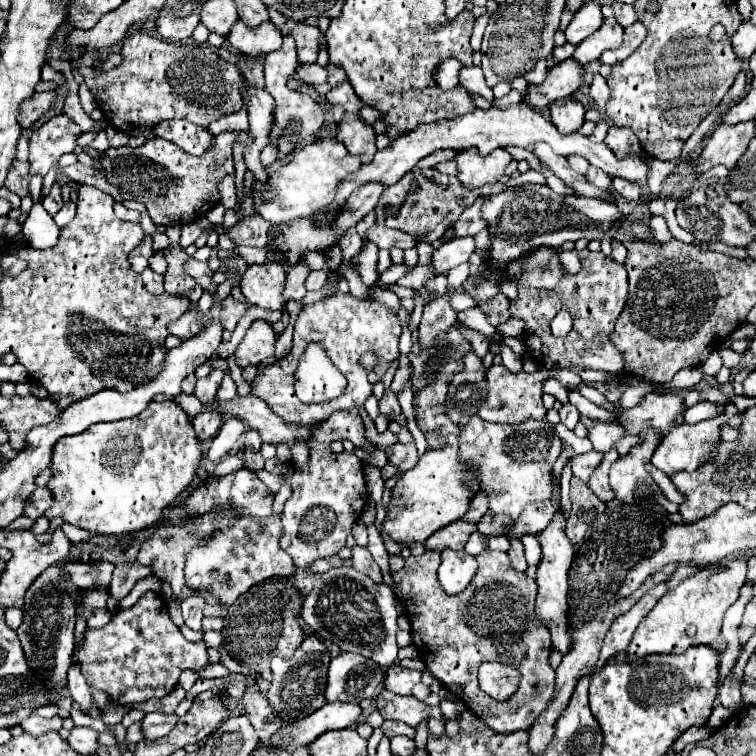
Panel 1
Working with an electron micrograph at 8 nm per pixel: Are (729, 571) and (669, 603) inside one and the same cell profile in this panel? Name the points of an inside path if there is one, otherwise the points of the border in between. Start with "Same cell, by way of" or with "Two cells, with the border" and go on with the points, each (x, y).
Same cell, by way of (710, 602), (669, 604)

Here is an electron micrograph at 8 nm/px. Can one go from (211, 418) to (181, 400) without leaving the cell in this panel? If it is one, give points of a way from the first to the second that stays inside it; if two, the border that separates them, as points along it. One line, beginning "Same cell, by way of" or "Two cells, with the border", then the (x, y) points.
Two cells, with the border (192, 420), (205, 410), (206, 404)

